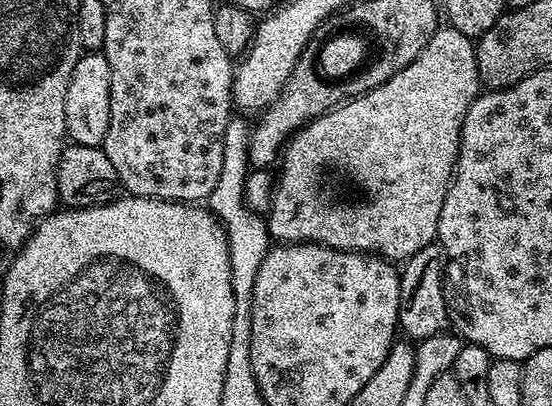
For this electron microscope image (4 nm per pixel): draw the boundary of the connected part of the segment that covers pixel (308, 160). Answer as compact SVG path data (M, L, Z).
M438 27L431 42L427 42L427 46L423 46L423 54L419 54L419 58L415 58L415 62L411 62L411 66L407 66L399 74L395 74L395 78L383 82L383 86L365 92L362 96L355 96L353 99L345 101L344 104L338 104L330 112L324 112L322 116L310 120L305 127L300 128L289 137L289 143L285 145L279 156L281 173L279 171L276 173L273 201L267 213L270 237L274 241L286 244L312 242L325 244L329 248L338 248L344 252L367 252L389 262L410 260L419 250L423 250L423 246L437 240L439 210L443 210L443 198L447 198L449 183L453 180L453 170L457 167L463 118L467 118L467 110L473 105L482 88L474 41L467 34L454 28Z

